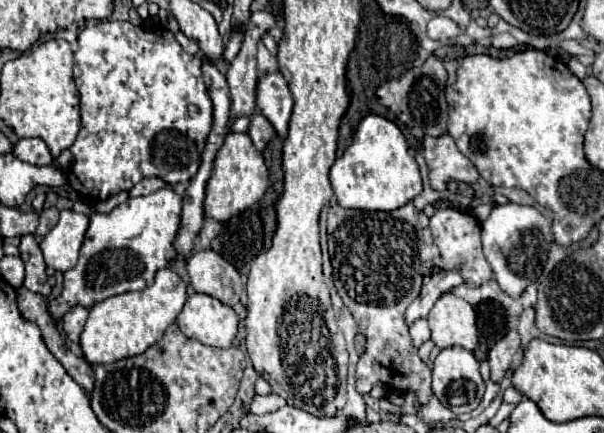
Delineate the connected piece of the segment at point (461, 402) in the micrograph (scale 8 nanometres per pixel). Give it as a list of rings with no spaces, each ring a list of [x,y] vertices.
[[[446,347],[438,353],[432,365],[432,391],[440,399],[444,407],[454,411],[456,415],[470,413],[478,407],[484,395],[484,381],[478,371],[478,361],[472,351],[464,347]]]

